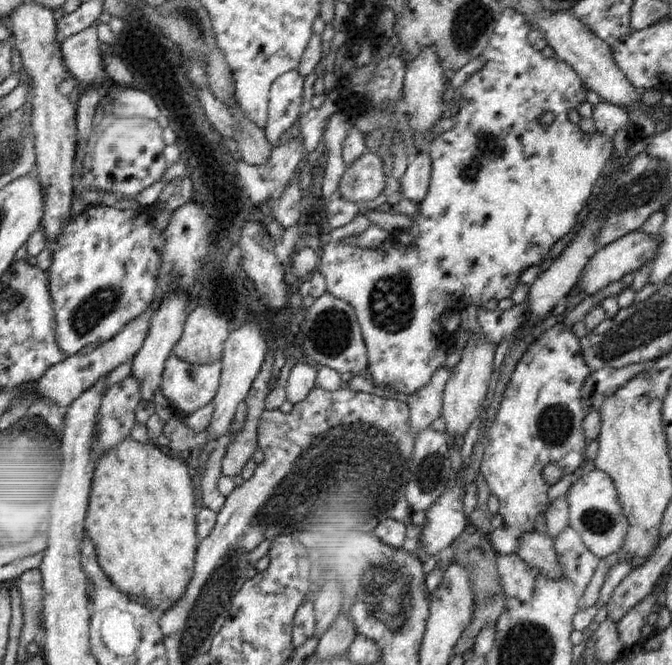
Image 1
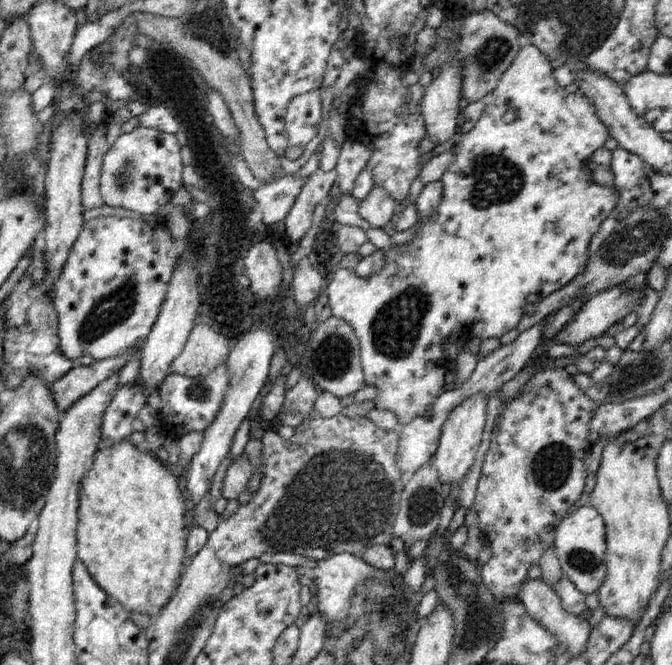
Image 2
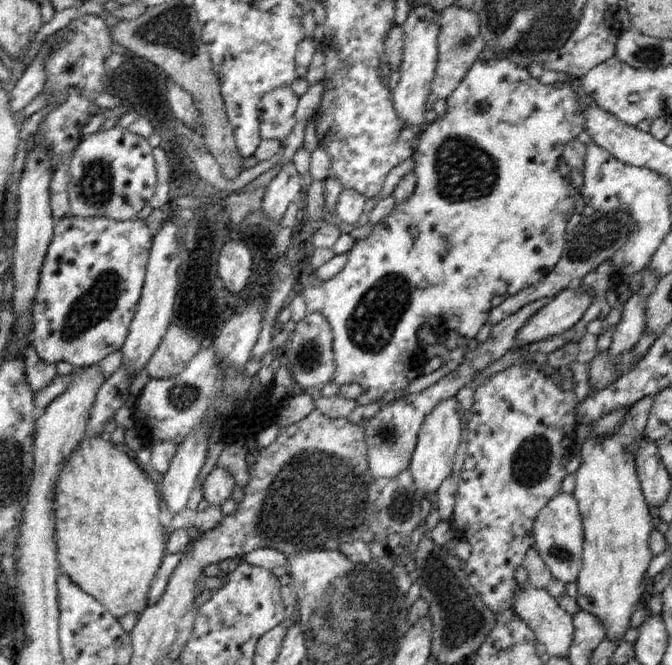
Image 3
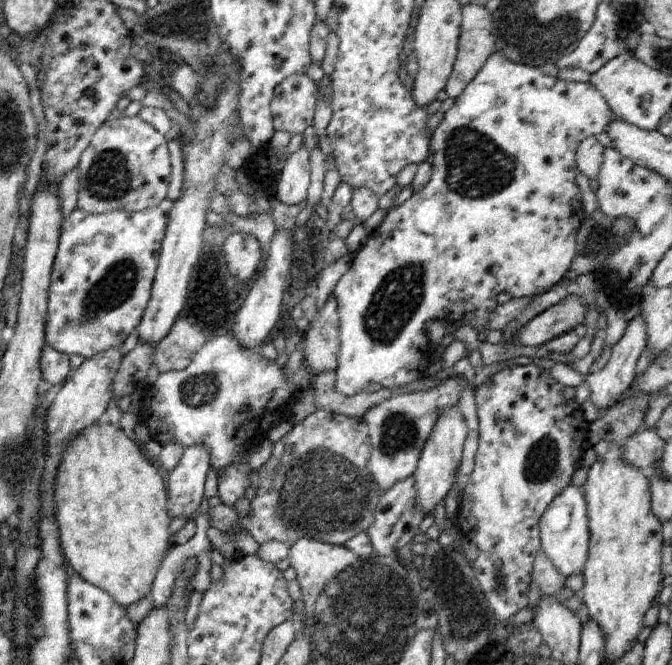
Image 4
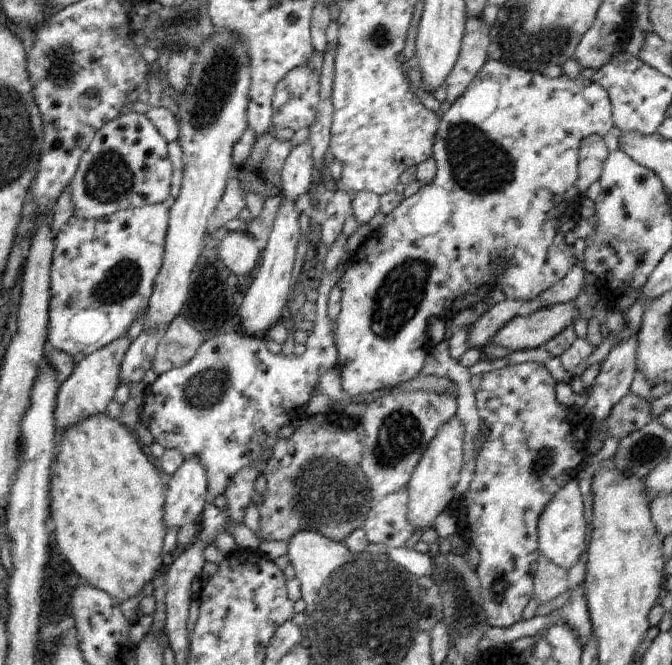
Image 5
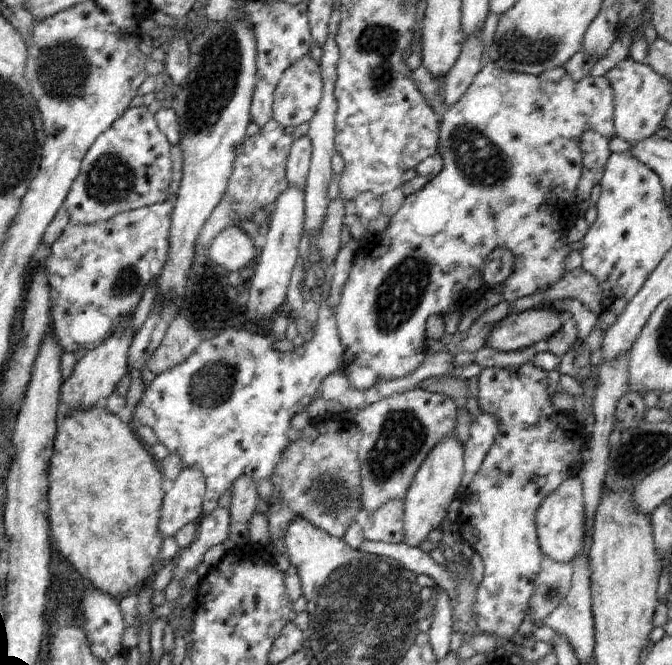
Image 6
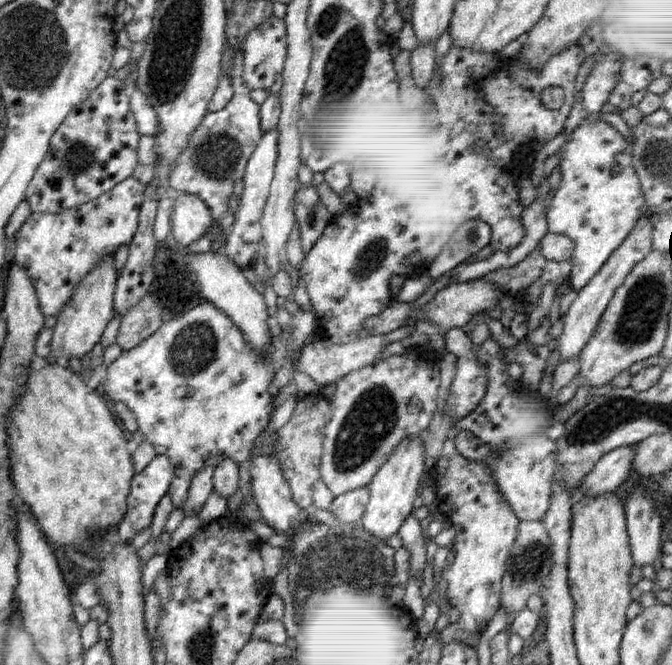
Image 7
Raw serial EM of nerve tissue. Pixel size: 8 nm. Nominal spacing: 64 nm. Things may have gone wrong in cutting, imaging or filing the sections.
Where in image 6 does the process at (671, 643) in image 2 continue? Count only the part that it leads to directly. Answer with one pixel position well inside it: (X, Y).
(662, 664)

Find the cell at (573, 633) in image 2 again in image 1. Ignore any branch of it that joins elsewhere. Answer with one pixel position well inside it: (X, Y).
(538, 550)

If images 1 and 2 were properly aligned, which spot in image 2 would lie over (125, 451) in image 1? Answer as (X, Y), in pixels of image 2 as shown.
(119, 464)

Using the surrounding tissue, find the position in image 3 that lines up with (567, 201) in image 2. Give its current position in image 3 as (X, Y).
(537, 193)

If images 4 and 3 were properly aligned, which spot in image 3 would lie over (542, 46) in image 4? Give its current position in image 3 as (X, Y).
(528, 47)

